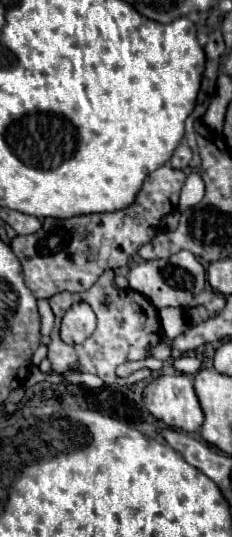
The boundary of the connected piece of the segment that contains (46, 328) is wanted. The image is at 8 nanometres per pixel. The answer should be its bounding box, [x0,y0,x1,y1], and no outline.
[38,300,54,336]

